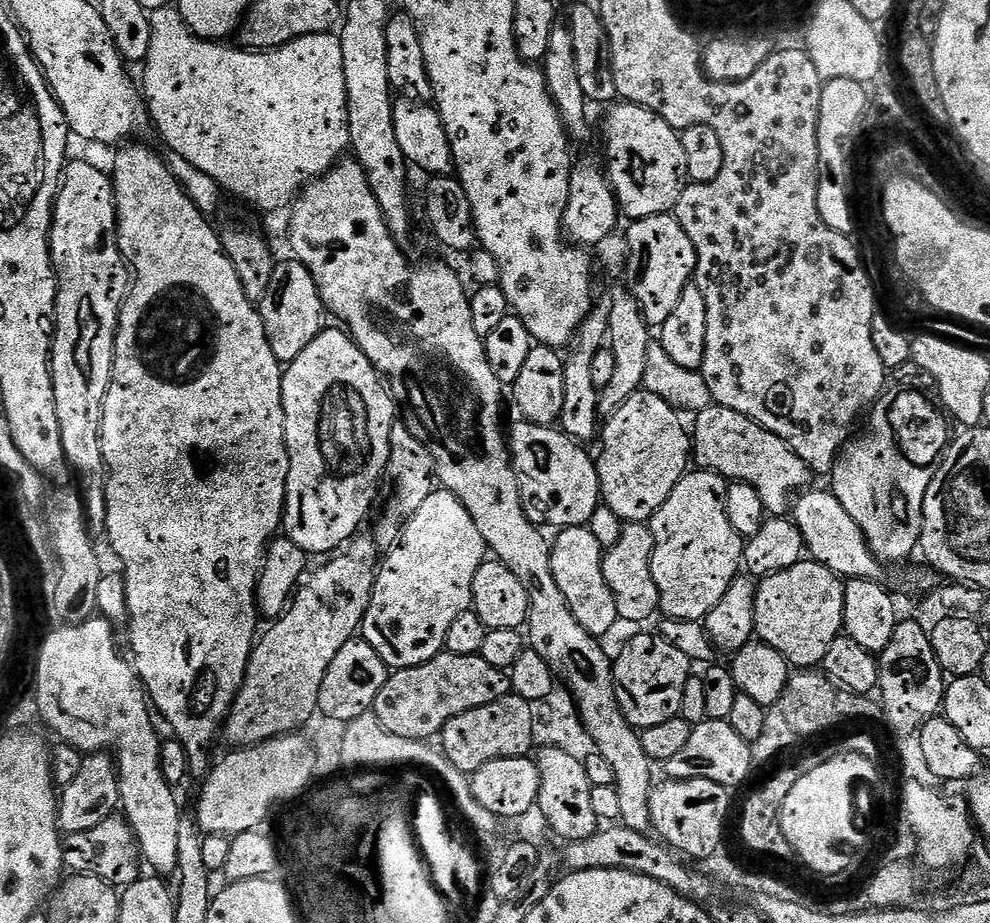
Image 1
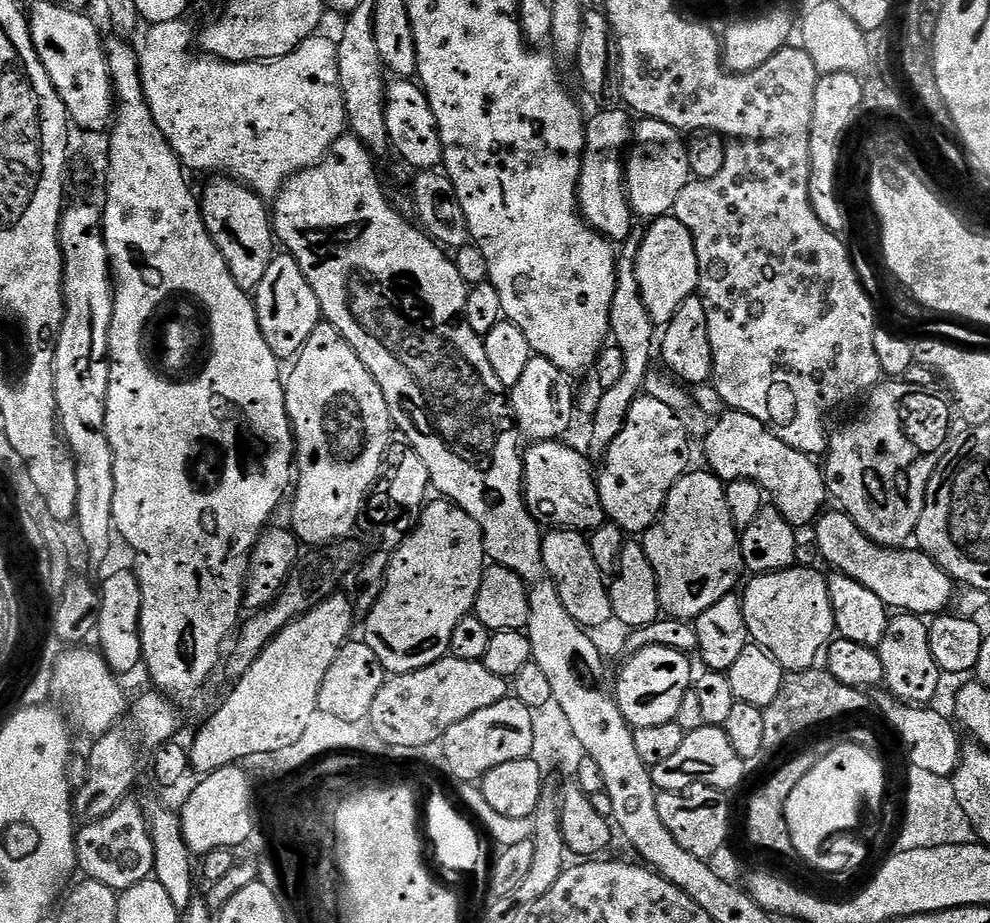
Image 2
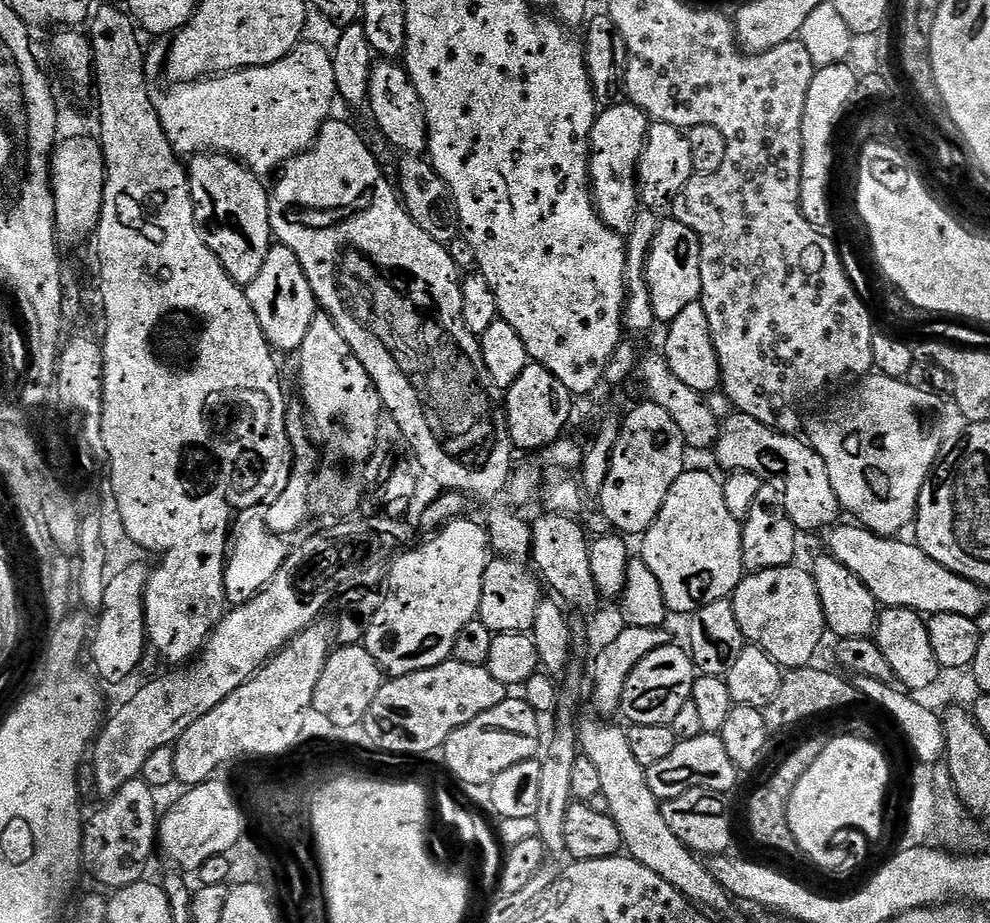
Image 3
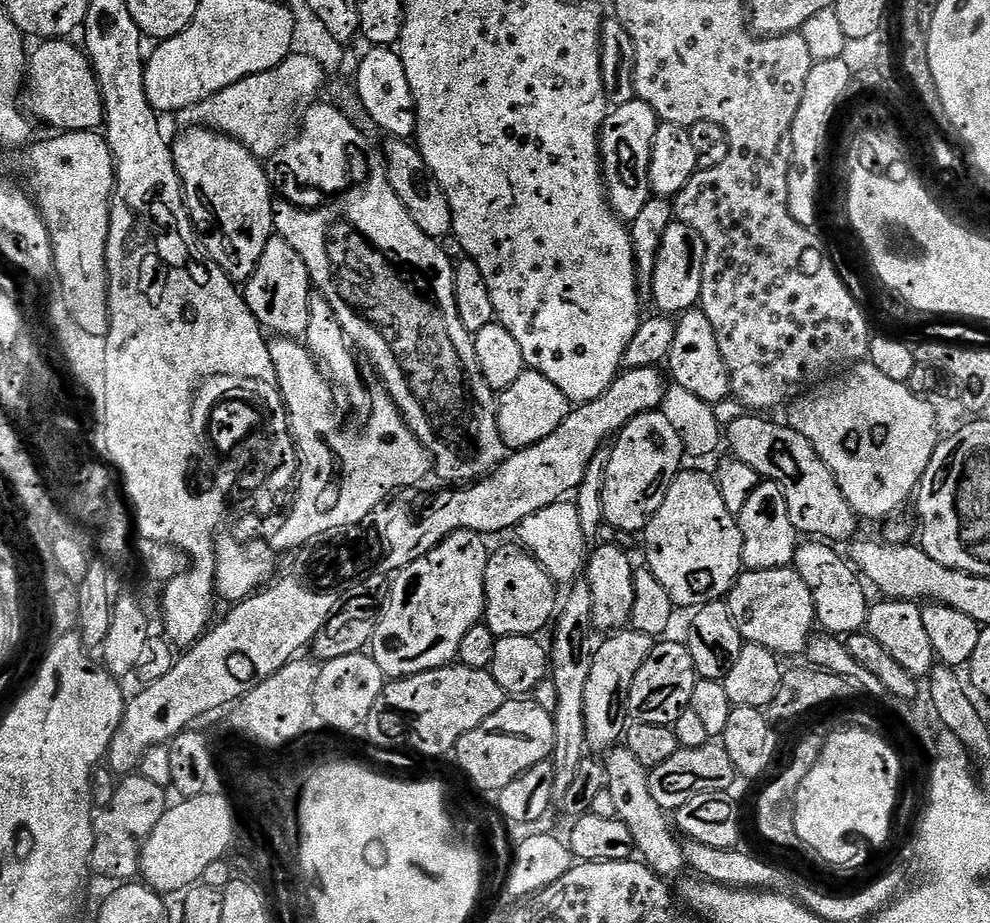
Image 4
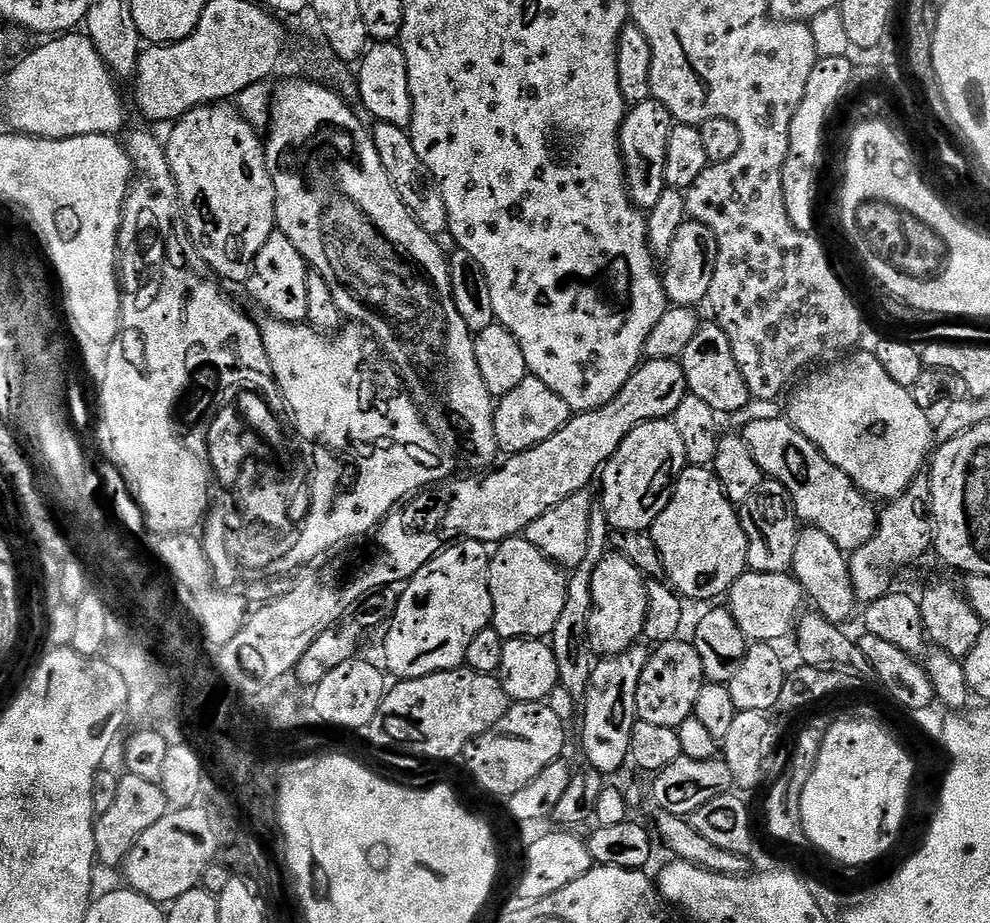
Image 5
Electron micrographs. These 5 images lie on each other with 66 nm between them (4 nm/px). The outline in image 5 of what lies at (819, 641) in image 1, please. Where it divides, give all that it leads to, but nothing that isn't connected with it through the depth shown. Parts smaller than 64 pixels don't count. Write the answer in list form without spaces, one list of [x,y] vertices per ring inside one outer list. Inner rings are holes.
[[[746,570],[726,593],[728,613],[738,622],[738,630],[742,630],[749,642],[777,642],[783,636],[791,637],[805,607],[803,604],[806,604],[806,597],[802,586],[788,572]]]

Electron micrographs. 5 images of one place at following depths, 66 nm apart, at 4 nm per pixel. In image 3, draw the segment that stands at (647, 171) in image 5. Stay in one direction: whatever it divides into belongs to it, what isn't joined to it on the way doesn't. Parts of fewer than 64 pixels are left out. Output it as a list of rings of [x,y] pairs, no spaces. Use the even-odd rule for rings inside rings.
[[[631,102],[618,106],[607,106],[597,115],[592,127],[592,143],[588,157],[588,174],[592,181],[592,203],[596,206],[596,213],[602,218],[604,225],[614,230],[619,236],[627,237],[630,230],[634,230],[634,218],[642,211],[640,199],[640,159],[644,153],[644,144],[648,141],[650,117]]]

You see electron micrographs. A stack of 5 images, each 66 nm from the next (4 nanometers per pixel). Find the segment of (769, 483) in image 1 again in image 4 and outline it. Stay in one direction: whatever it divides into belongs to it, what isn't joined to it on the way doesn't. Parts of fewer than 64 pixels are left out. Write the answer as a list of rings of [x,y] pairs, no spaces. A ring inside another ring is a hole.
[[[749,414],[727,425],[726,444],[732,447],[731,455],[753,468],[763,479],[773,480],[782,489],[790,510],[790,522],[794,522],[797,533],[804,535],[805,532],[805,537],[819,538],[824,542],[851,541],[857,535],[858,517],[826,462],[822,462],[814,446],[802,438],[802,434],[795,432],[787,423],[775,424],[768,419],[772,418]]]

